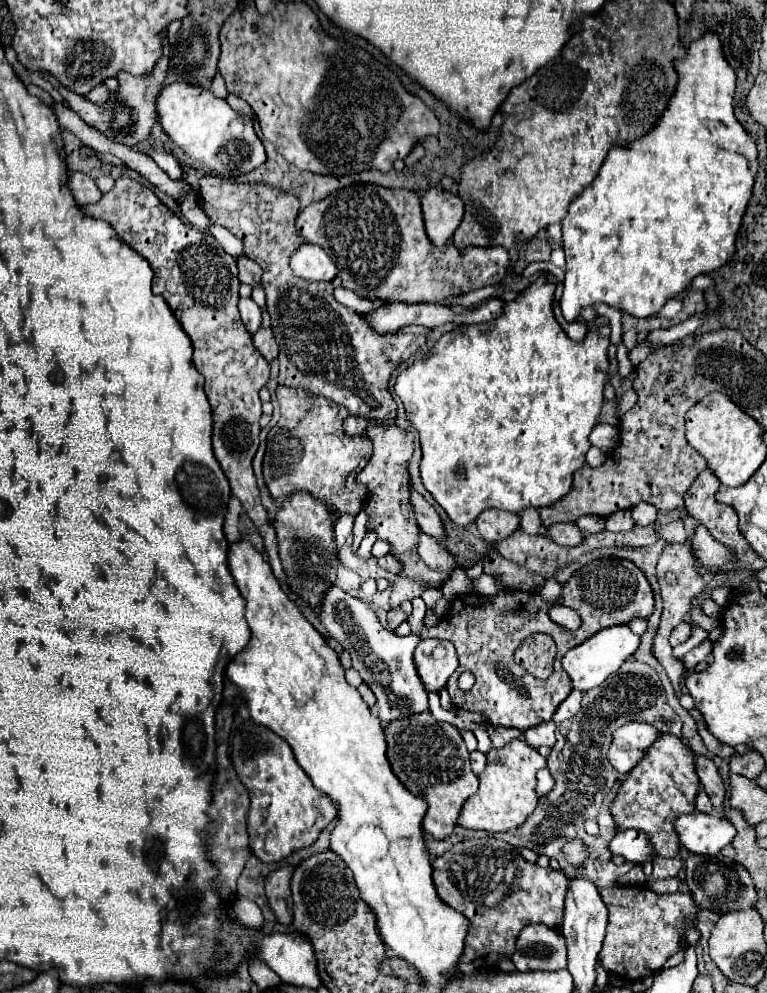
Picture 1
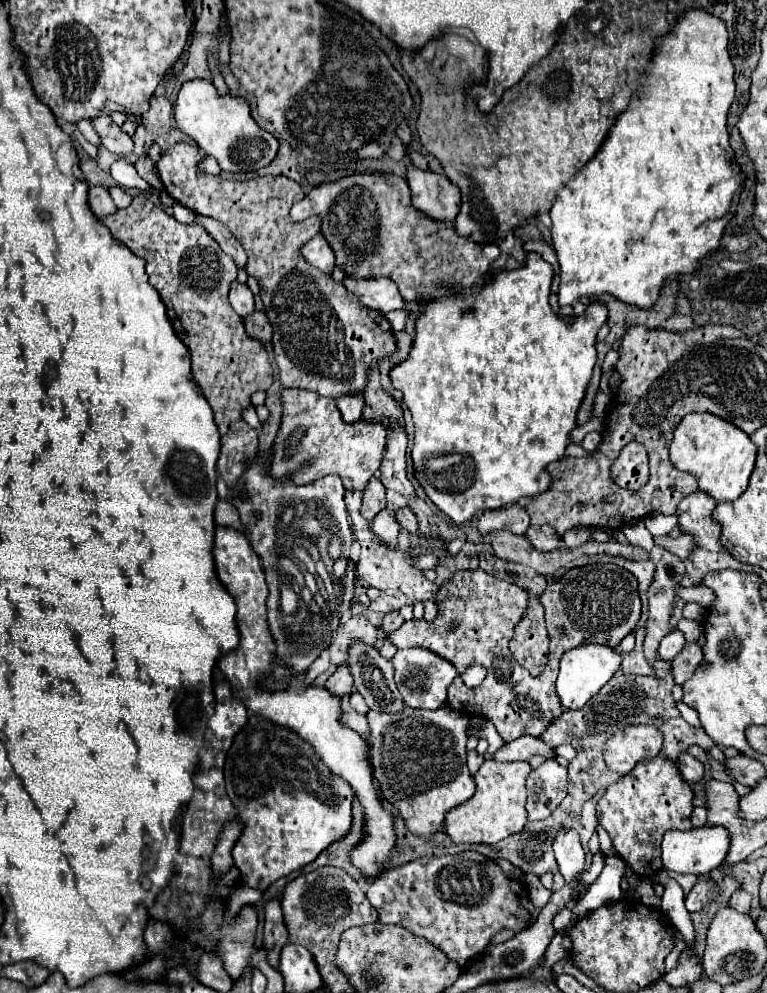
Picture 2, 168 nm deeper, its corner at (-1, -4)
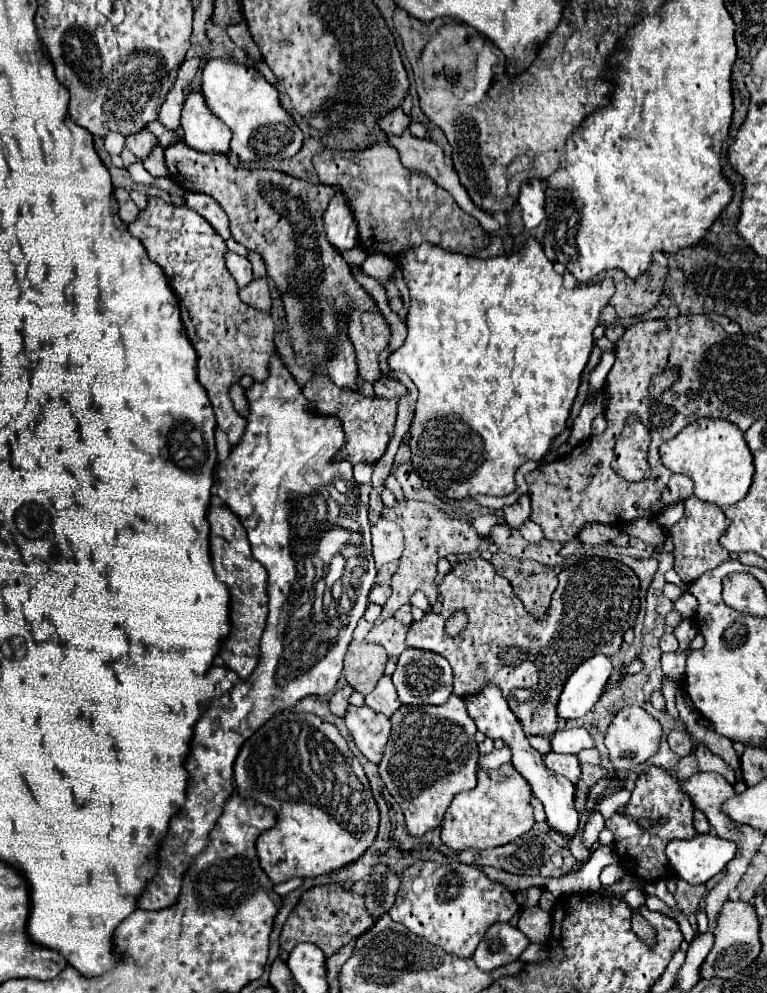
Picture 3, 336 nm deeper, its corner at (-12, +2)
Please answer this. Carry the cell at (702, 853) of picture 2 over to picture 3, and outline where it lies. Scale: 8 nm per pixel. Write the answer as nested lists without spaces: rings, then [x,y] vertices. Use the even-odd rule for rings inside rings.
[[[703,833],[689,841],[671,841],[665,855],[681,879],[699,885],[721,873],[735,857],[735,841],[727,841],[723,837],[719,839],[713,833]]]

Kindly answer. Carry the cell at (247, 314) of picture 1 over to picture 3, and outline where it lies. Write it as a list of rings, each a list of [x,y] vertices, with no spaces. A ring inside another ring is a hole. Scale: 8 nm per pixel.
[[[229,251],[225,261],[227,261],[227,269],[231,271],[231,275],[239,287],[243,287],[243,285],[247,285],[247,281],[251,281],[253,271],[251,271],[251,263],[247,257],[241,257],[241,255]]]

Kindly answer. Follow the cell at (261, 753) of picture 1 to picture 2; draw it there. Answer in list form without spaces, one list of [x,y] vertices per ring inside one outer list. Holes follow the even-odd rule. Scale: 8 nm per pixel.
[[[252,717],[236,735],[224,779],[226,793],[246,823],[232,851],[234,865],[252,889],[266,891],[280,877],[300,871],[352,827],[352,787],[322,763],[308,741],[270,719]]]

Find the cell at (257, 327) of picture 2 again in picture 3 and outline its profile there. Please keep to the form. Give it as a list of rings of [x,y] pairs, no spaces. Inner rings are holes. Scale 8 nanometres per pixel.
[[[253,279],[247,287],[239,289],[239,297],[243,303],[251,305],[253,309],[259,309],[263,313],[271,311],[271,295],[267,287],[267,279]]]

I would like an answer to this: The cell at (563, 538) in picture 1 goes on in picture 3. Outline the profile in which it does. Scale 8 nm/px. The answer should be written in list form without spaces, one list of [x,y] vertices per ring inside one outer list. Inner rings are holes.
[[[525,521],[525,525],[521,525],[521,535],[529,541],[529,543],[539,543],[539,541],[543,541],[545,537],[543,537],[543,531],[539,529],[539,525],[535,525],[533,521]]]

